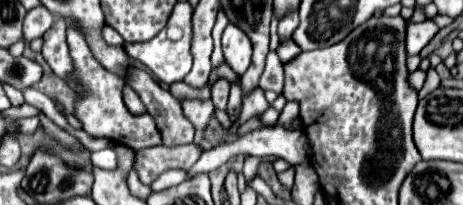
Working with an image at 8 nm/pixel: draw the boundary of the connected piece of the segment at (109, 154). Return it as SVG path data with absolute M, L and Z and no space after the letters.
M104 148L98 152L92 152L92 164L104 170L112 170L118 166L118 154L114 148Z

